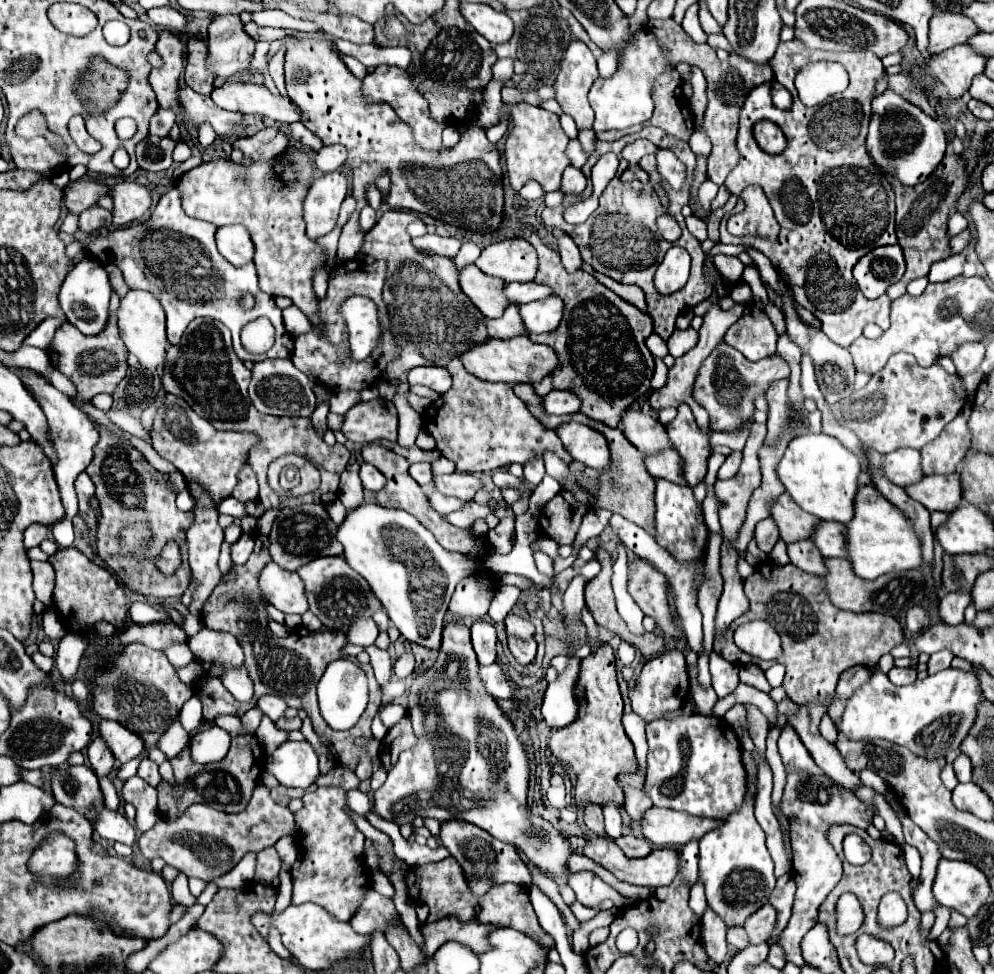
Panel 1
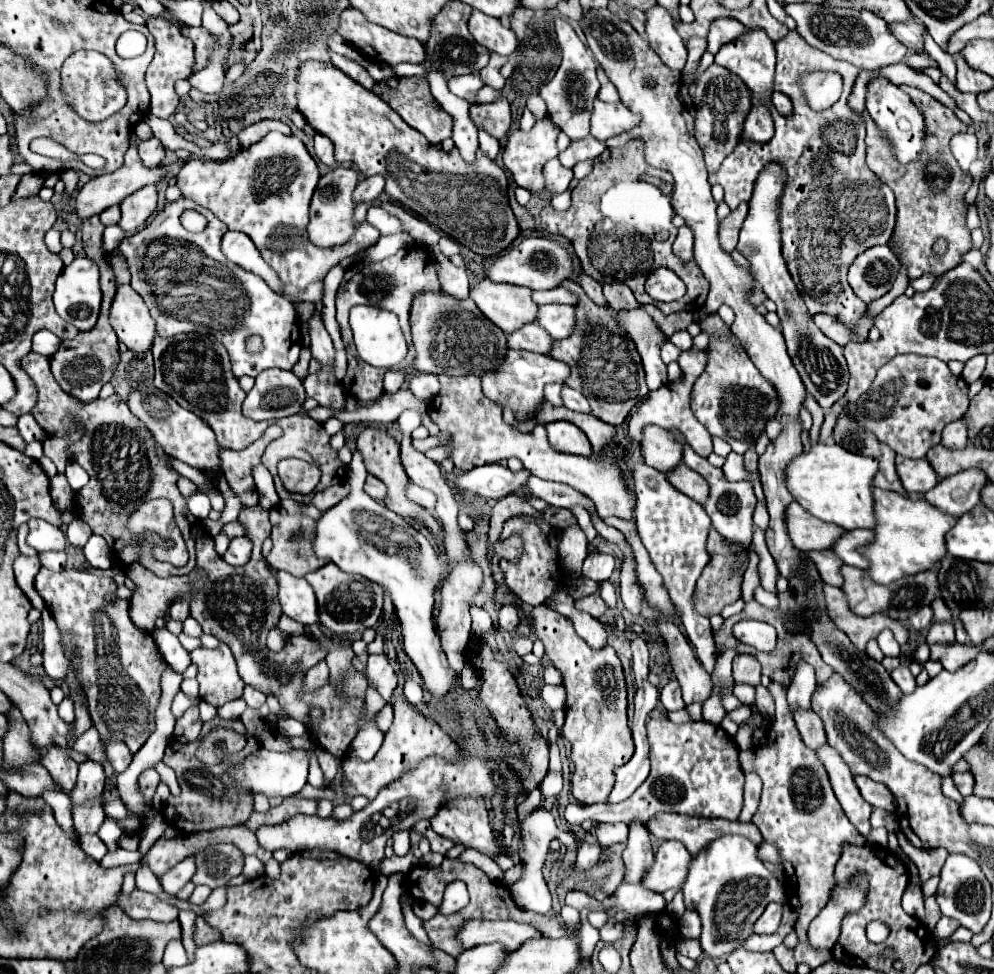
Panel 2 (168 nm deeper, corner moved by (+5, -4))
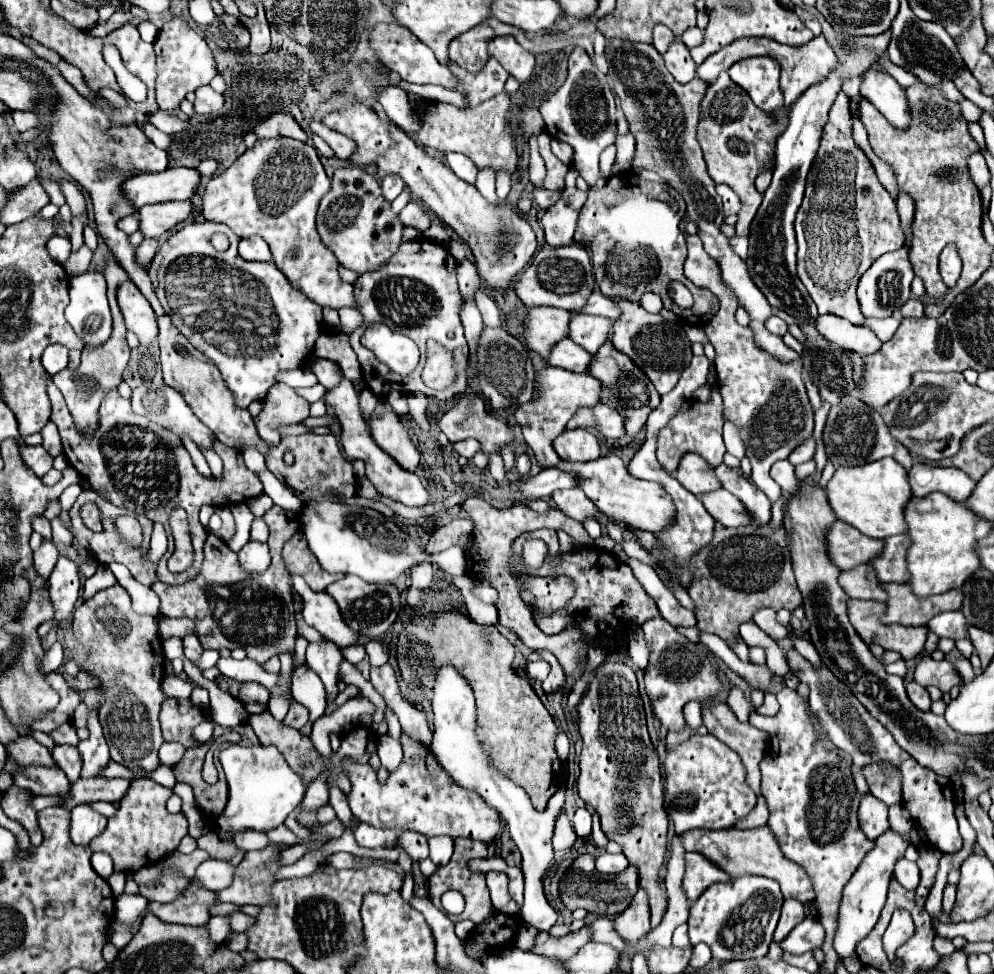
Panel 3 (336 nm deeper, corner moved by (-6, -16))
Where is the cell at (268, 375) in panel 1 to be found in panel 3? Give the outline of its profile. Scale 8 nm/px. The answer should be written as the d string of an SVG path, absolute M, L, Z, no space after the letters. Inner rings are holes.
M274 384L262 402L264 408L258 416L256 428L260 438L274 448L278 444L278 432L274 430L280 424L298 424L310 414L310 404L300 398L286 384Z

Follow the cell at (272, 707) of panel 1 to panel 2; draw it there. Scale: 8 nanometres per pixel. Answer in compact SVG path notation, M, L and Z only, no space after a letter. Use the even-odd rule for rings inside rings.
M245 686L245 692L243 692L243 700L247 702L247 706L249 706L249 708L261 708L261 706L265 704L267 696L265 696L263 692L255 690L255 688L249 688L249 686Z

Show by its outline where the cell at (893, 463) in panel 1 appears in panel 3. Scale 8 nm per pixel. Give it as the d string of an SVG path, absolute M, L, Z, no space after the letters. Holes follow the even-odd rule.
M914 462L910 472L910 486L914 496L928 496L932 492L950 494L956 502L964 502L972 490L976 488L976 480L972 480L960 468L942 468Z

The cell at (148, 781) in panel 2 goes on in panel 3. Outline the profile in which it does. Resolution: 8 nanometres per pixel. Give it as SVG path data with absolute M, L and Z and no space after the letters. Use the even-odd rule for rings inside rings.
M150 778L132 780L128 796L120 802L116 814L108 818L106 830L90 844L92 852L106 852L114 862L116 872L136 872L148 864L156 864L170 856L180 840L188 834L188 820L182 812L170 814L166 810L166 800L172 796L170 788L160 786Z

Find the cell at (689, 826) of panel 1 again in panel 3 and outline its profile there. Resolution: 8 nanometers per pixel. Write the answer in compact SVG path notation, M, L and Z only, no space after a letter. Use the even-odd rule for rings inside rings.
M760 826L760 828L752 828L752 830L728 828L728 830L712 830L712 832L704 832L704 830L684 832L682 842L684 842L684 848L688 852L692 850L692 852L704 854L716 866L726 870L730 876L754 874L754 876L772 878L782 886L784 898L794 896L800 902L812 902L816 898L810 876L804 872L804 868L800 868L796 862L788 860L782 854L778 840L776 840L776 836L772 834L772 830L768 826Z

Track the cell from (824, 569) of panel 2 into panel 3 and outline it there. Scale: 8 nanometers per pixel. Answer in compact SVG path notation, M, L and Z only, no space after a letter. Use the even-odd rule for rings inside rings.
M862 564L862 566L842 572L840 584L850 598L880 600L880 602L888 600L888 594L884 592L884 588L876 576L876 570L870 564Z

